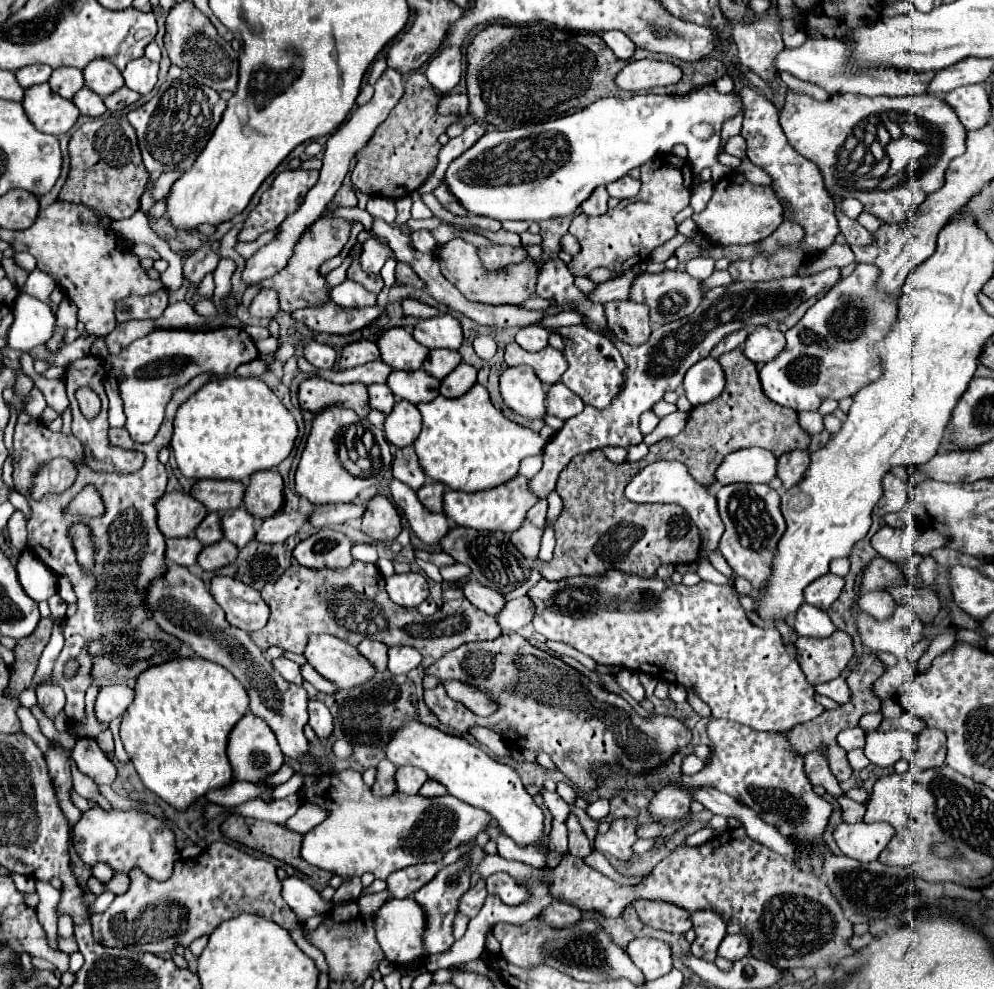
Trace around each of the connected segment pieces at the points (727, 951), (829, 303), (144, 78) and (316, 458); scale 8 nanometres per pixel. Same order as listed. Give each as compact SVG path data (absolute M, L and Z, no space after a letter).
M726 935L724 941L720 943L718 955L730 959L730 961L738 961L746 955L750 955L750 939L746 939L746 935Z
M860 263L852 275L840 279L820 297L804 317L788 329L786 349L760 369L764 393L794 411L816 411L824 399L854 397L862 387L882 375L878 343L888 335L898 317L898 299L876 289L880 269Z
M148 57L142 59L134 59L126 65L126 69L122 71L126 87L138 91L140 95L148 95L158 79L158 63L150 61Z
M328 407L320 411L312 423L312 431L306 439L306 447L302 451L298 469L296 469L296 493L300 497L306 497L314 505L326 505L326 503L350 503L358 497L360 491L374 485L374 479L370 477L354 477L350 475L338 461L336 453L336 435L342 427L348 427L358 421L358 415L354 411L344 407Z

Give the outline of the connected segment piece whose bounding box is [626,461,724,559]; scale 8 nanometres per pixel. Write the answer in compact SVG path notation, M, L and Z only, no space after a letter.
M656 461L642 469L628 485L626 485L626 497L636 503L678 503L688 511L692 521L698 525L702 535L702 549L700 555L708 559L710 553L718 551L718 541L724 533L724 523L716 509L716 497L702 485L698 485L686 467L679 461Z

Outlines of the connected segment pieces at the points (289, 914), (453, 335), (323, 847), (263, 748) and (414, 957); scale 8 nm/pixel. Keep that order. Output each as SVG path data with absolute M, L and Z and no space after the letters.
M216 841L208 847L206 853L200 853L196 859L176 861L168 881L156 881L138 867L130 869L128 877L130 889L124 895L116 897L104 913L92 915L90 923L94 939L104 947L174 953L176 943L188 947L204 933L212 933L222 921L228 921L242 913L254 913L264 915L264 919L270 919L288 929L296 945L314 959L316 967L322 973L328 973L322 951L310 943L304 943L302 921L296 919L294 911L290 911L290 907L286 907L284 899L280 897L280 879L276 875L276 867L266 859L244 853L226 841Z
M438 315L420 321L414 327L414 339L428 349L458 349L462 345L462 327L452 315Z
M340 771L322 777L322 781L328 781L330 787L326 793L320 795L320 783L316 785L314 775L306 775L304 787L300 789L300 797L308 803L320 803L320 807L326 807L330 811L330 819L326 823L320 823L314 827L314 831L304 835L302 843L302 857L320 869L334 871L336 875L362 875L362 873L374 873L376 879L386 879L390 873L416 865L416 863L428 863L434 861L438 863L446 851L458 847L462 841L470 841L476 837L492 819L486 815L482 809L470 807L468 803L462 803L460 799L452 795L444 797L420 797L420 795L404 795L404 793L394 793L390 797L374 797L372 789L362 781L362 775L358 771Z
M246 713L234 727L228 739L228 757L234 769L234 781L252 781L258 783L262 777L278 771L282 767L284 755L278 747L278 741L274 739L274 733L270 731L268 723L254 713Z
M388 897L386 903L374 915L374 929L376 929L376 939L384 951L384 957L390 963L394 965L424 963L426 953L422 951L422 931L426 929L426 919L422 915L422 907L418 907L418 903L414 903L412 897L406 897L406 899Z

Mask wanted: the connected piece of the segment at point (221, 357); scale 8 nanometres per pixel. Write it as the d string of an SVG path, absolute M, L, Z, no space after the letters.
M226 327L218 331L182 331L182 329L156 329L150 335L130 343L120 355L108 359L110 375L118 377L122 401L126 403L126 429L138 443L148 443L156 437L164 409L178 387L202 373L234 375L236 367L250 363L258 357L258 349L246 331Z

